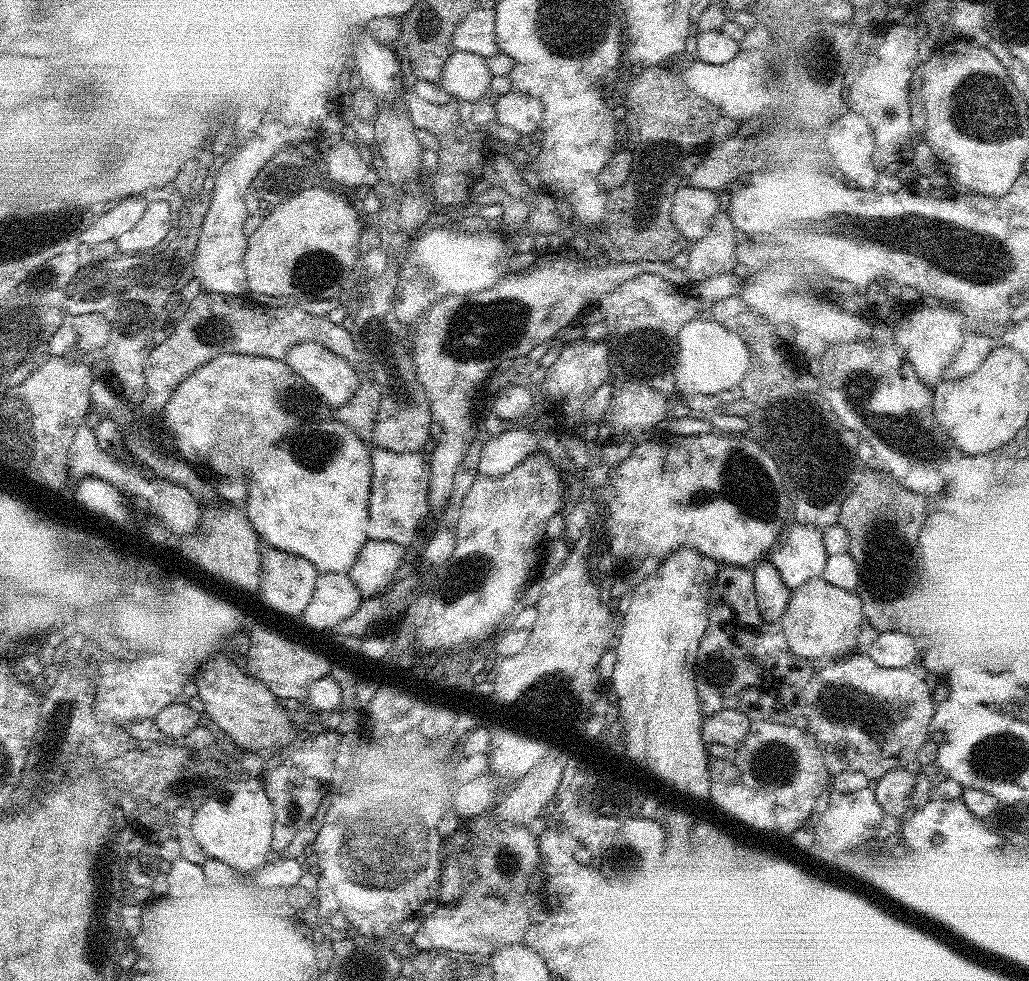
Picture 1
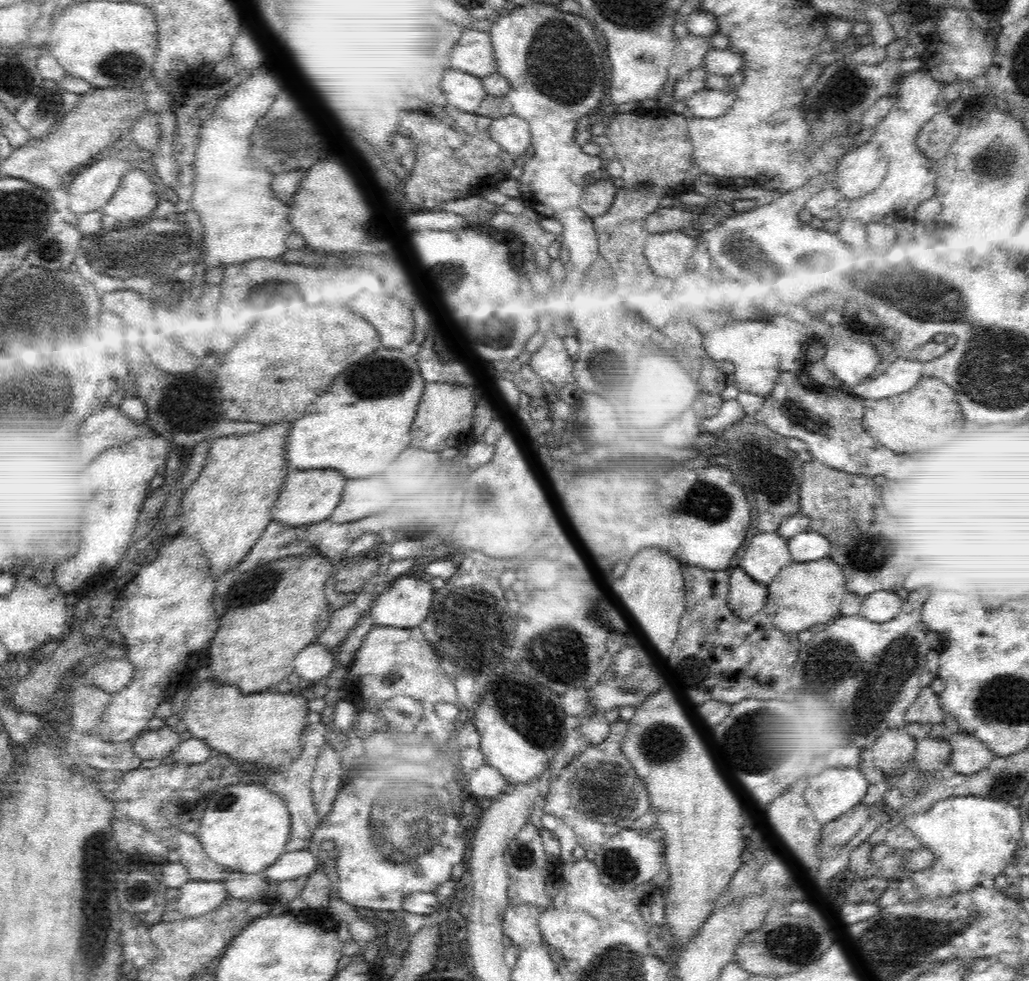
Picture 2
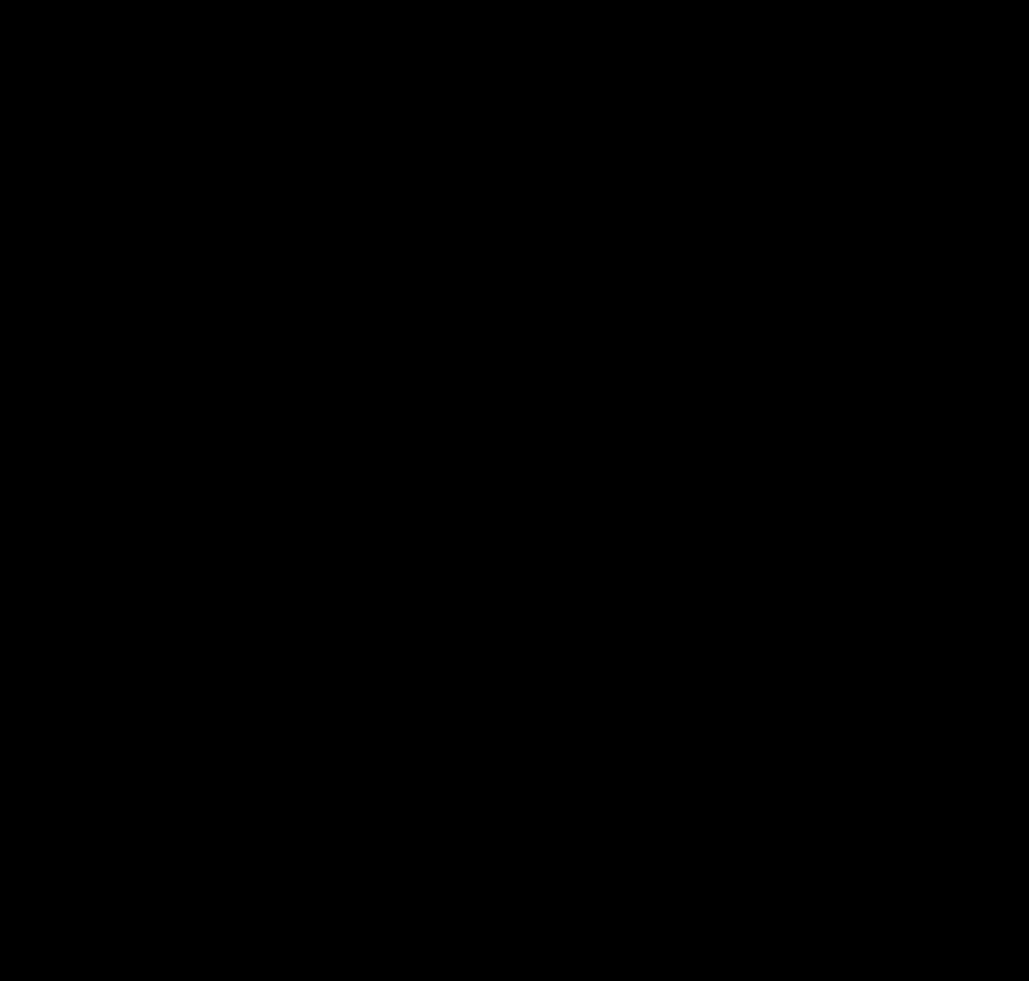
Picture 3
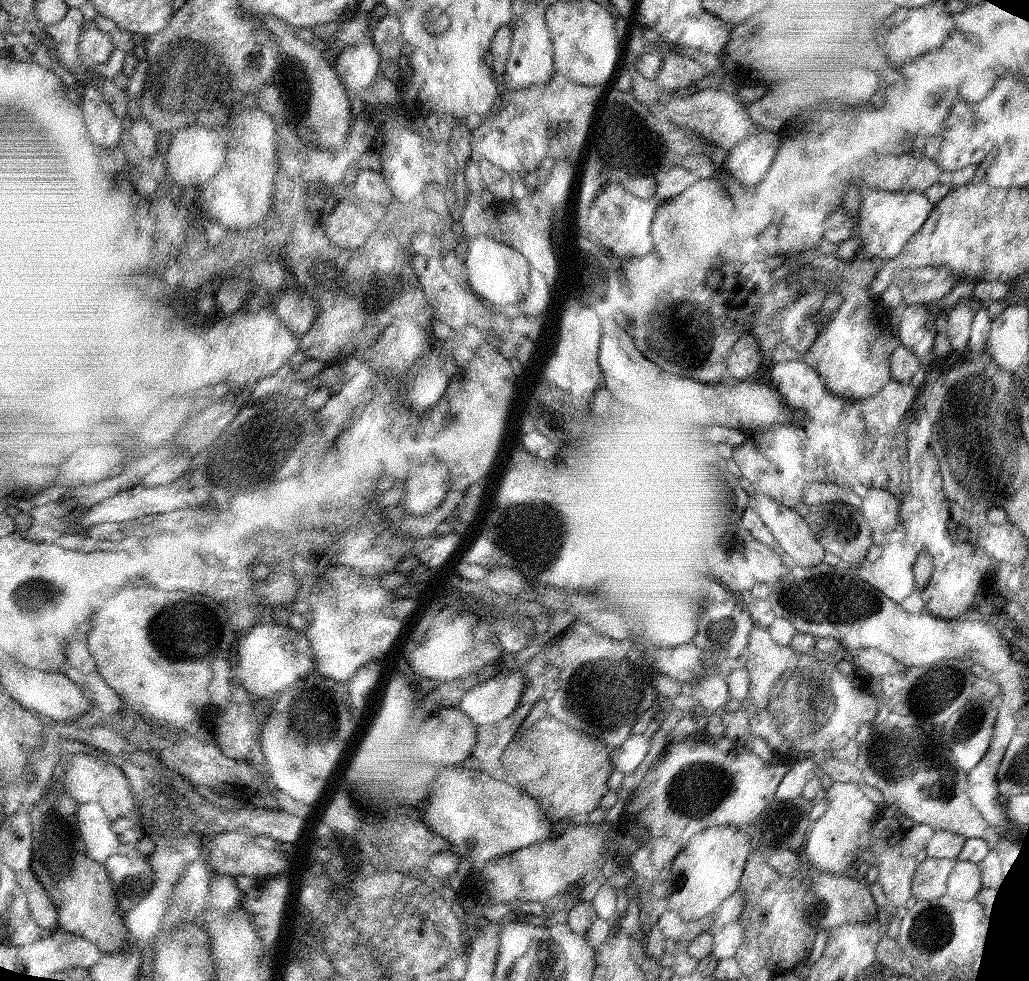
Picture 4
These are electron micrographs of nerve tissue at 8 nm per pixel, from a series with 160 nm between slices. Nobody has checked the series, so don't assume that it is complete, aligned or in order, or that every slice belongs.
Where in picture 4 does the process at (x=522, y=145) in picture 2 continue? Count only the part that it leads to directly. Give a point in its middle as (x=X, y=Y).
(x=167, y=419)

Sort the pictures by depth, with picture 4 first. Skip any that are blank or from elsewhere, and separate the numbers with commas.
4, 1, 2

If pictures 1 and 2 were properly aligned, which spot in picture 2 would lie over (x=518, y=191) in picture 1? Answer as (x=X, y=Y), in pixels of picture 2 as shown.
(x=508, y=206)

